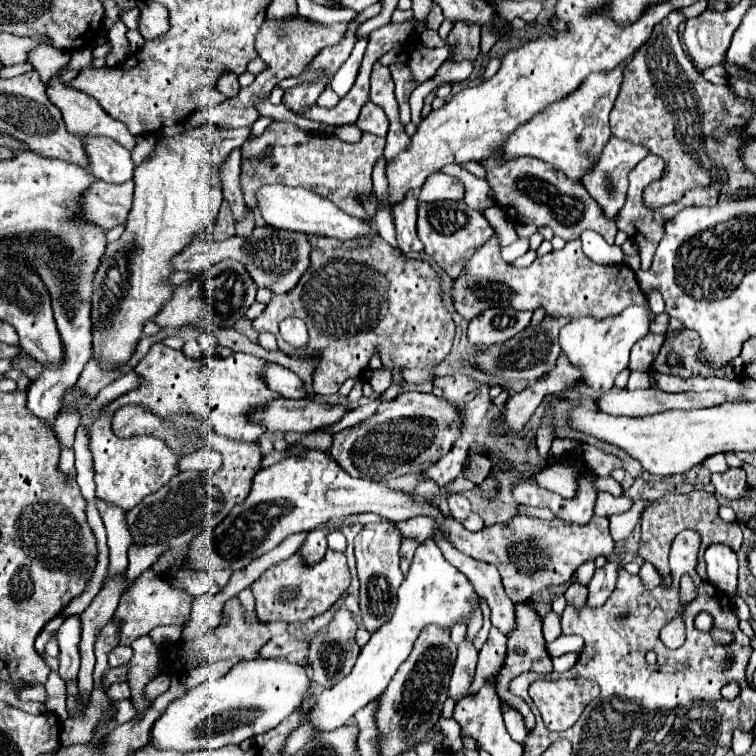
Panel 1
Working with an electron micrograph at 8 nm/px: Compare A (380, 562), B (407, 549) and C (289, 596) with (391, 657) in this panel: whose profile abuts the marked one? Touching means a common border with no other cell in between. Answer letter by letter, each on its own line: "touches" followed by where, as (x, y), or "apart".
A: touches (394, 609)
B: touches (411, 560)
C: apart

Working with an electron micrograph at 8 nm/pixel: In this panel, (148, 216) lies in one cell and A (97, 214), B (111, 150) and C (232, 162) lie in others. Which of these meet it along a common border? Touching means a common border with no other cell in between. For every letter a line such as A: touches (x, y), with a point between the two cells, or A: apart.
A: touches (131, 202)
B: touches (133, 173)
C: touches (219, 168)

